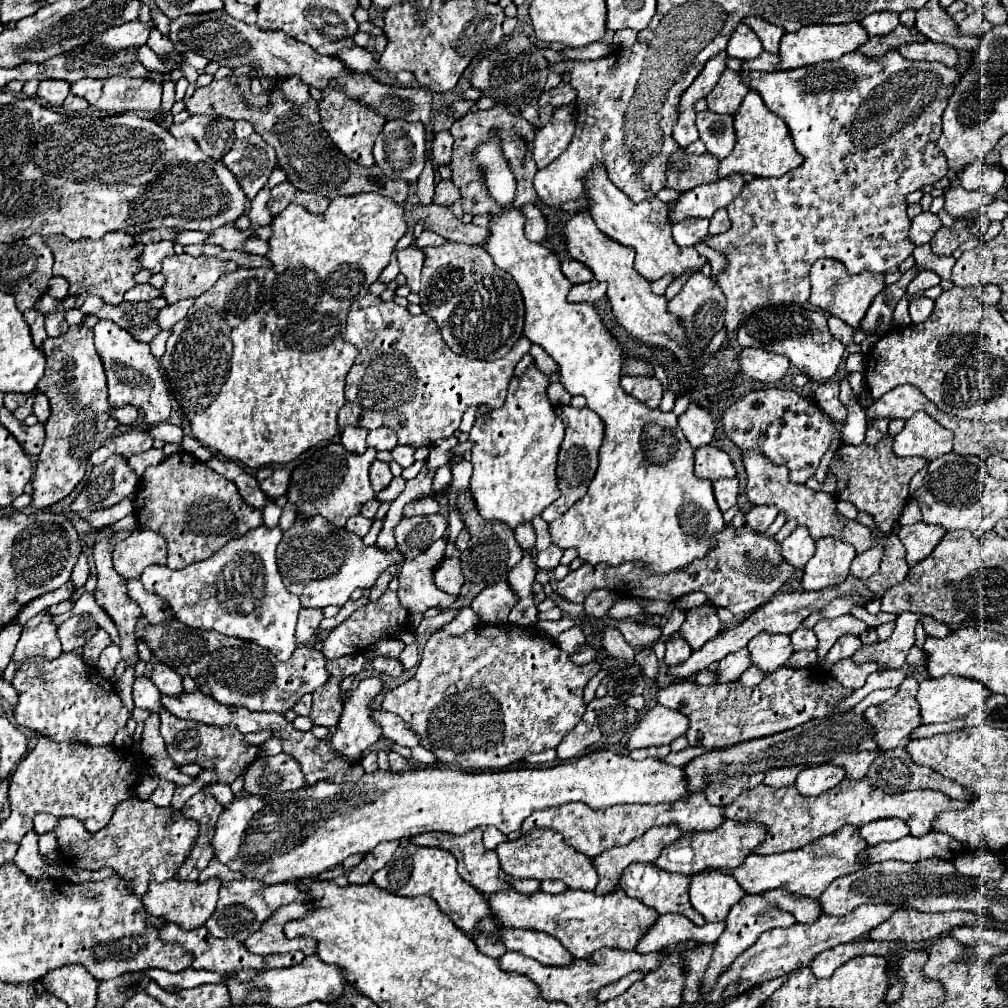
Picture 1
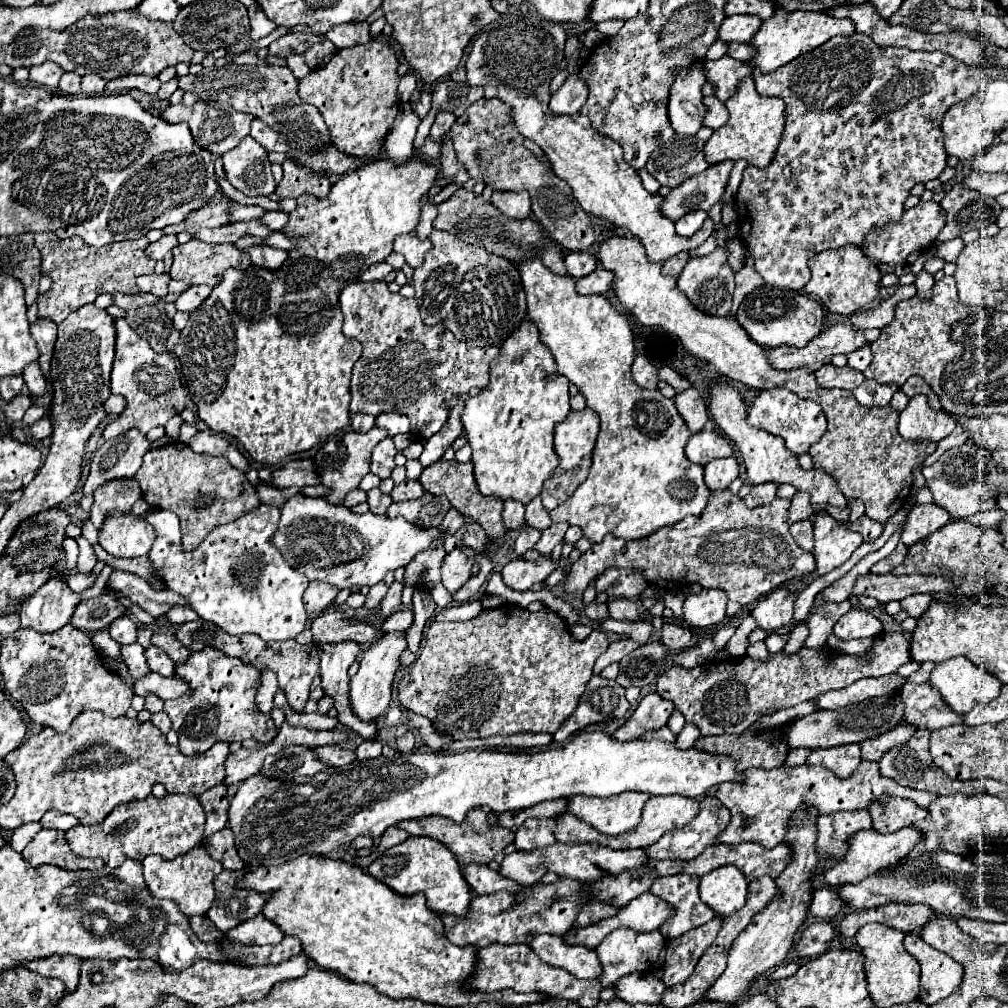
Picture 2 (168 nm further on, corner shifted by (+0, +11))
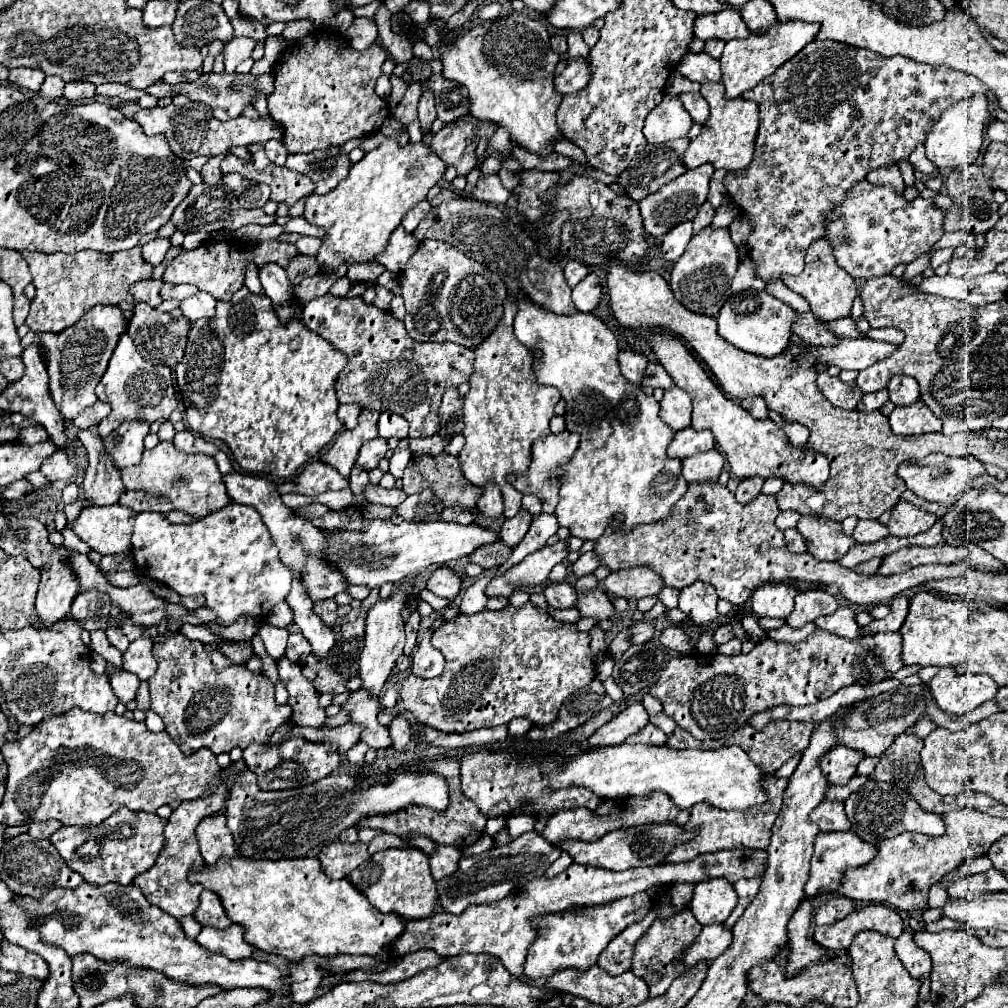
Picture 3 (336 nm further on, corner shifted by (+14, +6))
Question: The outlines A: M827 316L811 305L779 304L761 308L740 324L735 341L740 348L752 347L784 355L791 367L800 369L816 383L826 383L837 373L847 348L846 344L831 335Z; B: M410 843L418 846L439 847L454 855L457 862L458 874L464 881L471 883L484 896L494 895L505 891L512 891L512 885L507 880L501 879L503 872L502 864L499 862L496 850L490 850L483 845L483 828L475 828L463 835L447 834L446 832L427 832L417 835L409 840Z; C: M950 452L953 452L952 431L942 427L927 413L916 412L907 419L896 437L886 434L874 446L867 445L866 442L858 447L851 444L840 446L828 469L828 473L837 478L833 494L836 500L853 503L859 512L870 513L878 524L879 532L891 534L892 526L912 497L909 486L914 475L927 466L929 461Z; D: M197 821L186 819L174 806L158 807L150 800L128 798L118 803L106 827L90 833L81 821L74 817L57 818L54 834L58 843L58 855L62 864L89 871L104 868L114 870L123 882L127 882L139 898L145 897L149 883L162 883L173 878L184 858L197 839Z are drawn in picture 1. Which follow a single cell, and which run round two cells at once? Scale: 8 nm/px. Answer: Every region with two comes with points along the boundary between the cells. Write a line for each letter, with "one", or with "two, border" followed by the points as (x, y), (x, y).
A: one
B: one
C: two, border (893, 437), (892, 451), (896, 455), (899, 457), (921, 456), (927, 462)
D: one

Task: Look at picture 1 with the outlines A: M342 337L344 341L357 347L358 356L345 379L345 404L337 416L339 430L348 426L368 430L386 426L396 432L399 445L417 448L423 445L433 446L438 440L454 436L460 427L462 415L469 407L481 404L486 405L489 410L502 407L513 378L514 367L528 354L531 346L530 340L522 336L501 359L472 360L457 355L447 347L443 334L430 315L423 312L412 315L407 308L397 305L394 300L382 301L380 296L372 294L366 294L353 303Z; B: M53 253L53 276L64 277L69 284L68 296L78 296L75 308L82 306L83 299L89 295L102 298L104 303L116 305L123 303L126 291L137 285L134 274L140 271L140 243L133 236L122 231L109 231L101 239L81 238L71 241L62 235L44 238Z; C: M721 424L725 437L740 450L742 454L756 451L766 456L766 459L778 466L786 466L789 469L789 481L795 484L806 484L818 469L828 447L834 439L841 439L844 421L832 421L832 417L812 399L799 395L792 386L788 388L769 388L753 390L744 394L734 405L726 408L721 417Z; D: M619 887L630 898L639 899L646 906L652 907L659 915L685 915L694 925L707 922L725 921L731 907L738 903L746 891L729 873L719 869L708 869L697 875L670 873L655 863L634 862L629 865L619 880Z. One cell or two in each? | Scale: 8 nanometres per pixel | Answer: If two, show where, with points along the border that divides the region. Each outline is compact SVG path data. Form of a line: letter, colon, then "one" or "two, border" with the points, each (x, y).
A: one
B: one
C: one
D: two, border (691, 876), (687, 891), (689, 902), (706, 922)

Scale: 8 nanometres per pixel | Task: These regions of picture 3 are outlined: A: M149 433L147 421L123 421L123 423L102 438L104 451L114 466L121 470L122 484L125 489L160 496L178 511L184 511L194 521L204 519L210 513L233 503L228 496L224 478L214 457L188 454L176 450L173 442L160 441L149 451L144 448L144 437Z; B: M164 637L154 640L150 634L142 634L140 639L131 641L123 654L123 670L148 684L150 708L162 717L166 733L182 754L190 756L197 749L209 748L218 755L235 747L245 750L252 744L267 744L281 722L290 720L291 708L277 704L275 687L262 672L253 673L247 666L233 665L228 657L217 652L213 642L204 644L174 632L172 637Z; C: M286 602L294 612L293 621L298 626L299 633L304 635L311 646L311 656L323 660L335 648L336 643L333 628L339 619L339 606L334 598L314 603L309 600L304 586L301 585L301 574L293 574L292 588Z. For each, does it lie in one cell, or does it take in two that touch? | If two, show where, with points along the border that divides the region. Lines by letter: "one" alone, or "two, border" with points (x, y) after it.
A: two, border (144, 449), (138, 462), (120, 469)
B: two, border (156, 640), (152, 645), (152, 654), (156, 662), (155, 673), (145, 682)
C: two, border (314, 603), (312, 611), (326, 625), (332, 628)

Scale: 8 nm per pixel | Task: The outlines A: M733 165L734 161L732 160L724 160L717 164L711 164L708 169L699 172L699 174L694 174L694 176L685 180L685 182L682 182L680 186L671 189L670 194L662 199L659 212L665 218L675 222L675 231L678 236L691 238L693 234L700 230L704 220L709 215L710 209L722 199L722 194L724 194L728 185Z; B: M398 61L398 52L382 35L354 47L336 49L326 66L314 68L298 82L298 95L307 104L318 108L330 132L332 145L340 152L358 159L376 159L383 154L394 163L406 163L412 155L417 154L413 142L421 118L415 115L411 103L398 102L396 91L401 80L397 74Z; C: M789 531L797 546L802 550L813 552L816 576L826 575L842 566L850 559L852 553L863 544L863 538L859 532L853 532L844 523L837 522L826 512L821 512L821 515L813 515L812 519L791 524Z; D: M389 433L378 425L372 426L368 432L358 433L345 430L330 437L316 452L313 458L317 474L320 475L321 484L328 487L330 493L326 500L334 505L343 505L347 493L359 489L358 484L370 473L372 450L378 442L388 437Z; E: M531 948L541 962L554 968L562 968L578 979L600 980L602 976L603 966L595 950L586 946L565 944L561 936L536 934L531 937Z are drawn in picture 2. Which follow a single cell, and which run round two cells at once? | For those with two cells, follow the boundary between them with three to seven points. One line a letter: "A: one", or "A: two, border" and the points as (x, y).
A: two, border (708, 213), (696, 209), (683, 215), (675, 223)
B: two, border (401, 104), (382, 141), (382, 153)
C: two, border (811, 519), (814, 540), (813, 551)
D: one
E: one

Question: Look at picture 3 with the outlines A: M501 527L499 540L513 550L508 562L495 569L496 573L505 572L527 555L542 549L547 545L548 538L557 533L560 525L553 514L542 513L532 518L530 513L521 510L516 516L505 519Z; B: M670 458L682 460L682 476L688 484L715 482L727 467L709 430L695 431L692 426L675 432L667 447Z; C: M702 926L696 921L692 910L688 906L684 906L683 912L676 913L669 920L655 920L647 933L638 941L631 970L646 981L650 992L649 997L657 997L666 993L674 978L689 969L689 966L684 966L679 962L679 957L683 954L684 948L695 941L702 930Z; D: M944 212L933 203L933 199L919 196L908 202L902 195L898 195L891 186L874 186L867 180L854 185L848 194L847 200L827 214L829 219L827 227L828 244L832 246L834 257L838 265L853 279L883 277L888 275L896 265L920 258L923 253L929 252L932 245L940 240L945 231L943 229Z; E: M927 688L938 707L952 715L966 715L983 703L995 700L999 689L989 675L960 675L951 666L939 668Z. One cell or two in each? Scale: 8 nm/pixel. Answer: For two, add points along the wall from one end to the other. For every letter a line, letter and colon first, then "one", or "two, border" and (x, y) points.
A: two, border (533, 518), (524, 536), (512, 547)
B: two, border (716, 447), (688, 456), (682, 460)
C: one
D: one
E: one

